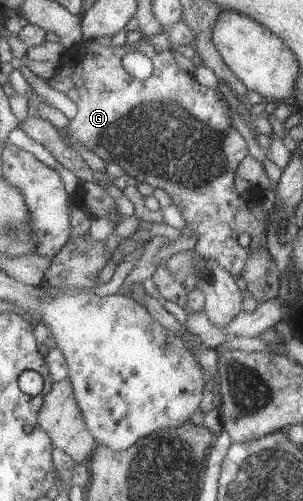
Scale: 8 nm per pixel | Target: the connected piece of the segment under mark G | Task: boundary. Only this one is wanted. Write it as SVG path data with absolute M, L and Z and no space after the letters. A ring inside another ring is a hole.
M84 40L64 53L56 72L47 84L67 95L77 106L77 115L69 120L67 126L71 139L85 144L107 163L116 162L123 166L125 175L133 176L155 189L167 190L189 222L189 231L198 233L195 249L200 257L206 260L215 258L217 264L227 268L227 272L238 279L247 254L265 248L265 244L255 244L253 248L241 247L236 237L243 232L251 235L262 231L267 211L259 206L257 200L253 202L249 192L237 194L233 188L237 165L248 152L245 140L231 126L225 96L219 90L199 84L193 73L185 72L177 64L173 52L169 49L158 51L149 40L110 47L99 44L97 40ZM133 51L141 52L151 60L153 71L148 79L139 80L125 70L123 56Z

